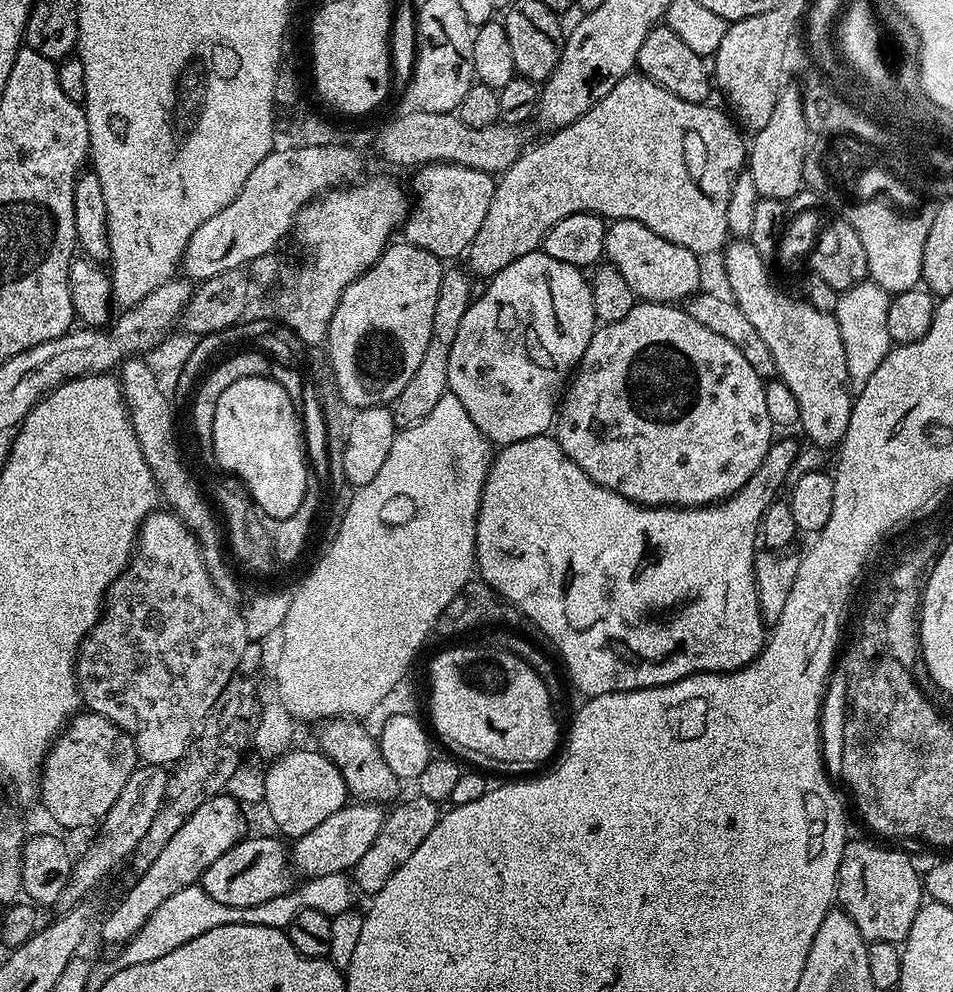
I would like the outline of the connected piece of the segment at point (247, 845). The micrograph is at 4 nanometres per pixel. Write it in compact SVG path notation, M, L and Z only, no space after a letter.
M275 835L251 836L237 842L215 862L210 862L208 869L200 875L199 887L210 894L210 898L222 902L222 906L258 906L270 898L278 898L278 894L293 891L294 868L285 841Z

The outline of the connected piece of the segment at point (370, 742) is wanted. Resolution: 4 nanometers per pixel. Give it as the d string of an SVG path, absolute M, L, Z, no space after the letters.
M333 718L327 721L321 728L319 747L321 751L332 760L342 773L351 797L362 802L386 802L397 799L400 781L382 758L379 741L360 724L359 721L350 718Z

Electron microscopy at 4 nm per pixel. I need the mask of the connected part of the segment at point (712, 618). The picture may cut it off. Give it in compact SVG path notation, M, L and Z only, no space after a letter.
M545 434L519 440L513 444L505 444L492 457L492 464L488 467L488 477L484 483L484 493L480 499L480 509L476 519L476 567L479 579L483 583L490 585L502 598L506 598L519 610L521 617L525 621L533 620L540 627L540 632L560 651L560 656L564 659L564 664L568 667L568 676L572 679L572 684L581 692L581 697L591 698L602 694L614 694L615 692L629 692L630 690L642 690L643 688L653 688L654 686L666 686L670 682L678 682L682 678L692 676L696 672L733 672L739 668L744 668L758 655L766 643L766 625L760 607L758 606L758 590L756 589L756 553L758 551L758 533L760 530L760 519L764 516L764 511L772 505L772 501L781 495L780 487L789 483L790 477L786 474L776 474L776 464L762 462L754 474L736 491L734 496L728 497L714 504L709 504L702 508L677 508L675 506L665 506L663 508L645 508L643 504L636 504L632 500L627 500L622 494L611 492L609 488L603 488L601 484L596 484L583 472L576 463L562 450L560 443L551 435Z

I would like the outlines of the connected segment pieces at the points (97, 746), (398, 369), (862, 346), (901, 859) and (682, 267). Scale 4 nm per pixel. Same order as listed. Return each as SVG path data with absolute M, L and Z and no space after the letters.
M81 711L72 717L70 723L65 727L52 742L48 749L48 756L44 760L44 766L40 770L38 781L38 796L44 803L46 811L52 815L56 824L64 828L88 828L99 825L105 814L114 806L114 798L122 794L122 786L126 786L126 778L138 766L136 747L130 737L114 722L102 718L97 712Z
M407 242L389 243L383 254L342 294L328 323L326 349L336 390L353 410L382 408L391 405L406 382L422 363L422 354L430 342L430 326L434 326L434 306L438 302L438 286L442 282L442 261L434 254Z
M869 279L840 292L834 319L838 322L838 330L842 334L842 346L846 350L848 383L853 389L864 388L866 382L870 382L870 374L874 374L874 370L882 366L882 358L886 358L888 349L893 347L893 340L887 333L889 301L890 293Z
M849 839L844 845L842 862L836 875L836 898L839 907L852 919L854 926L869 942L890 942L903 945L922 905L922 876L916 873L912 860L904 852L895 852L892 848L879 848L868 840Z
M614 220L607 225L604 234L604 256L626 278L630 290L637 298L653 304L670 304L687 301L701 291L701 257L674 242L666 242L654 230L633 220Z

